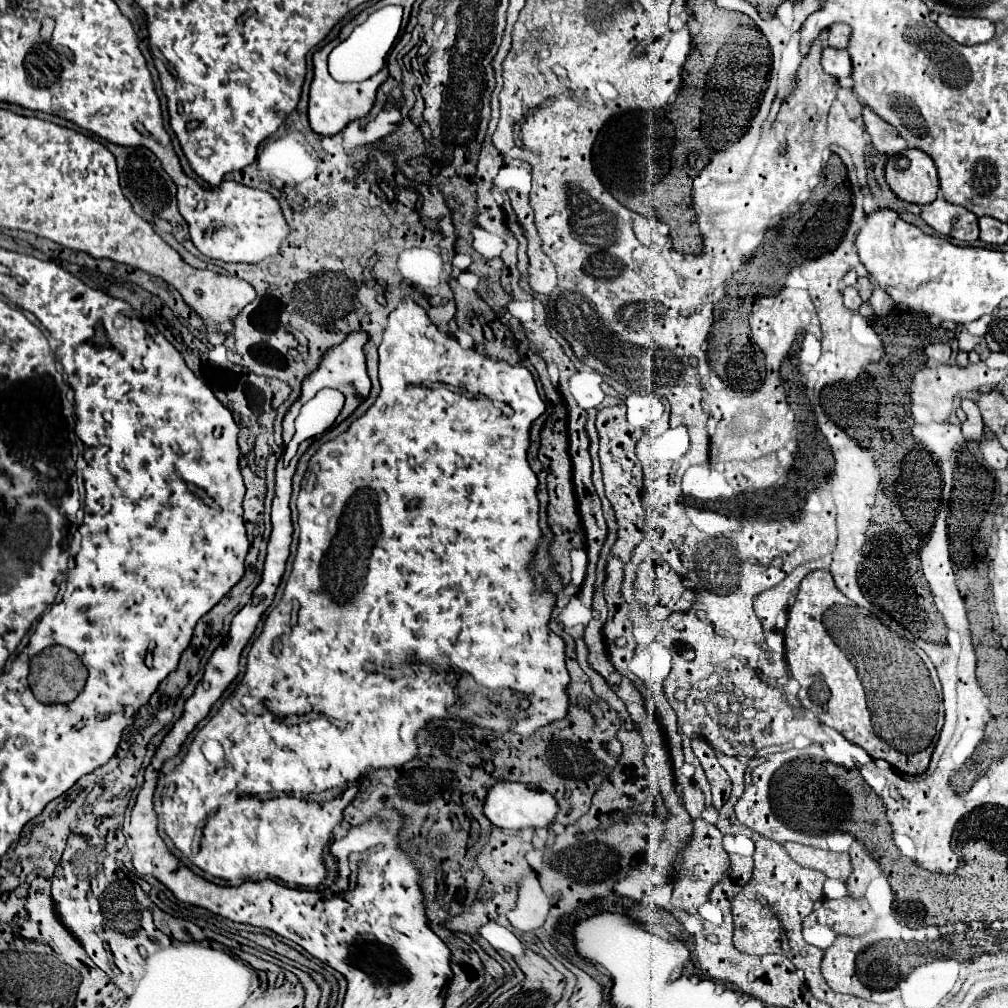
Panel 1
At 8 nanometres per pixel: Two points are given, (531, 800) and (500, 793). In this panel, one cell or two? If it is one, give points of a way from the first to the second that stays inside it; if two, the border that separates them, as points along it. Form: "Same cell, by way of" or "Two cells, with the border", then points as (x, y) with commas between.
Same cell, by way of (516, 800)

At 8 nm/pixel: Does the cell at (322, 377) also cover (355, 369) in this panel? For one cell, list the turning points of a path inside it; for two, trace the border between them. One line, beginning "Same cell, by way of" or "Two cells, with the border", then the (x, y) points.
Same cell, by way of (337, 377)

